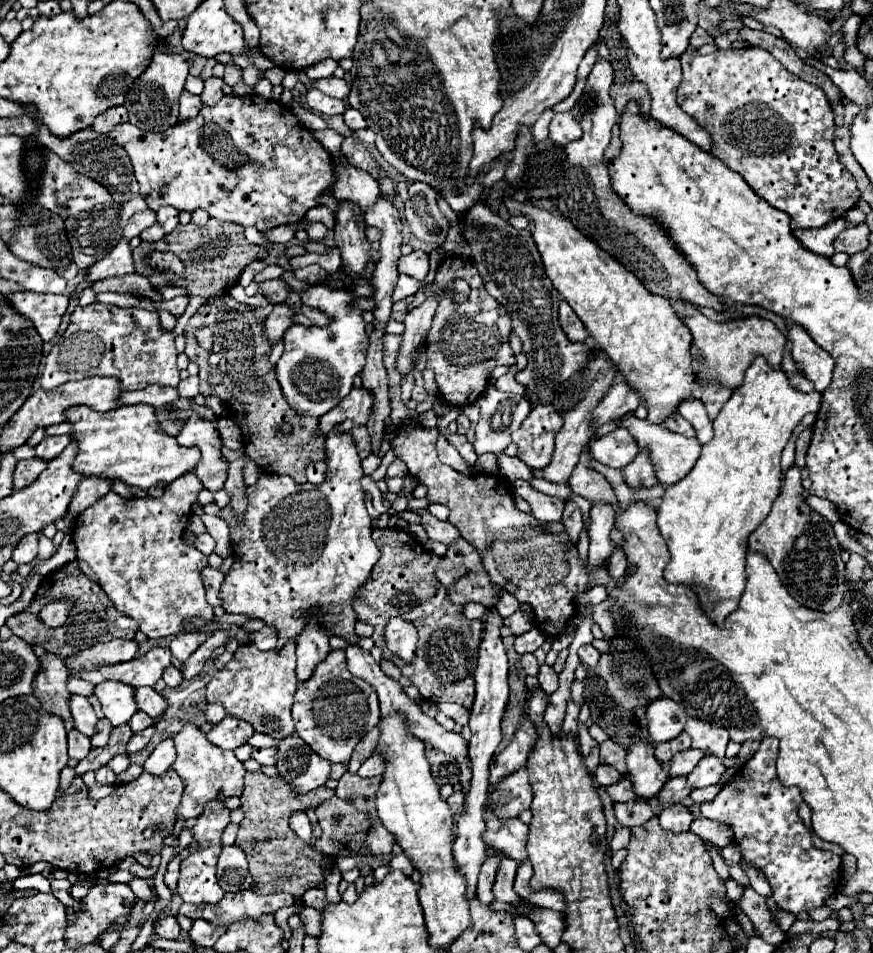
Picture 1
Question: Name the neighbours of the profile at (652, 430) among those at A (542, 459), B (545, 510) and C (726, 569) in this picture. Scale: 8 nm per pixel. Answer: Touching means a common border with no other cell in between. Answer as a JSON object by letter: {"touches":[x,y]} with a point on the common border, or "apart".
{"A":"apart","B":"apart","C":{"touches":[689,470]}}

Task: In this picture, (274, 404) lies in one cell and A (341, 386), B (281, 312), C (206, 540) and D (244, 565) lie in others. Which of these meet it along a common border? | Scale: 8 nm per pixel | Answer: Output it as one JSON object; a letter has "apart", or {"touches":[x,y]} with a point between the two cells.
{"A":{"touches":[280,385]},"B":{"touches":[265,334]},"C":"apart","D":{"touches":[323,448]}}

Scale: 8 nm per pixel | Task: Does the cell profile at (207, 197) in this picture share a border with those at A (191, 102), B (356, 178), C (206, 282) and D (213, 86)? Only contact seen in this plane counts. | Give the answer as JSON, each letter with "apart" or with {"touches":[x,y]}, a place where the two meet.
{"A":{"touches":[193,117]},"B":{"touches":[334,172]},"C":{"touches":[228,221]},"D":{"touches":[214,104]}}

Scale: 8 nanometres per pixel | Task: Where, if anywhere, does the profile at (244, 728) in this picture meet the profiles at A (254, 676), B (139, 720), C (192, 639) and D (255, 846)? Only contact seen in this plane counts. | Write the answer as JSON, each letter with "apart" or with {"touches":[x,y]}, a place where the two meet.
{"A":{"touches":[243,719]},"B":"apart","C":"apart","D":"apart"}

